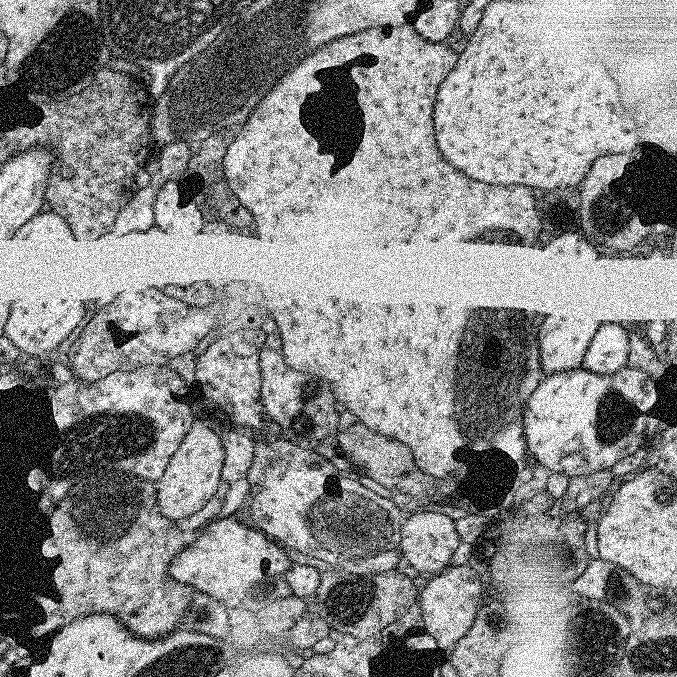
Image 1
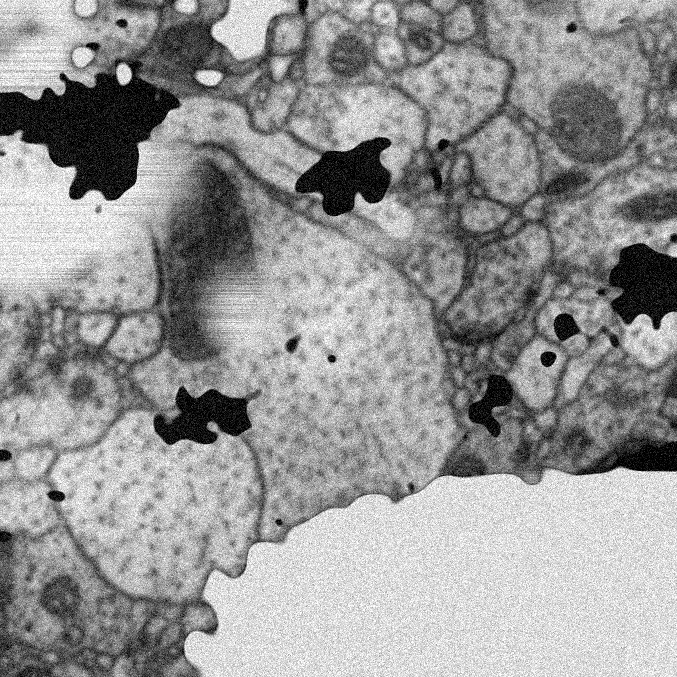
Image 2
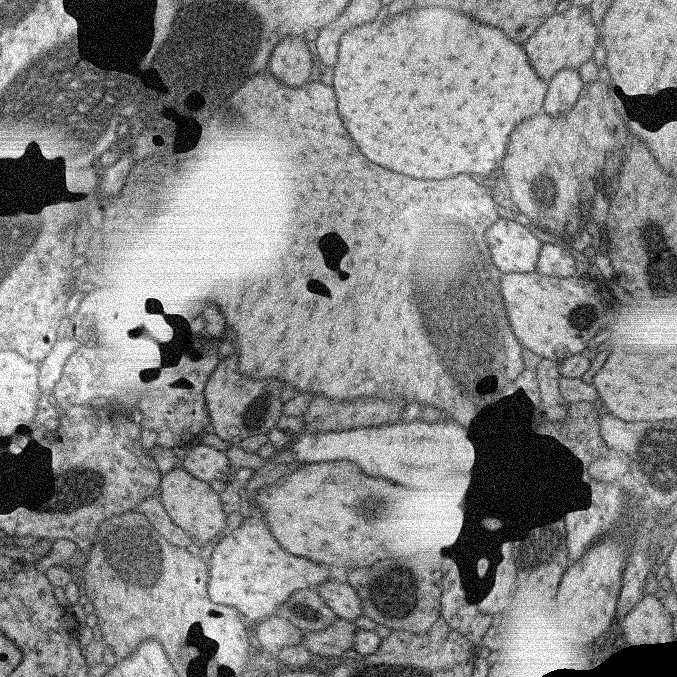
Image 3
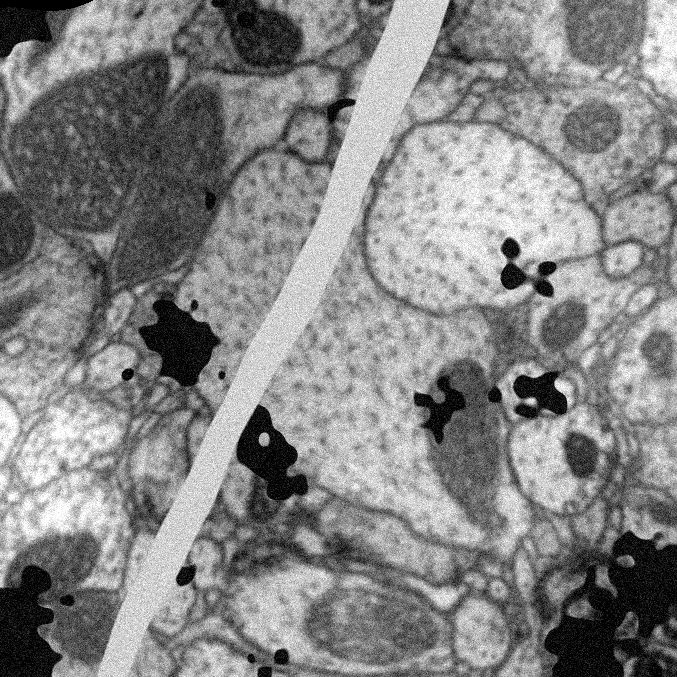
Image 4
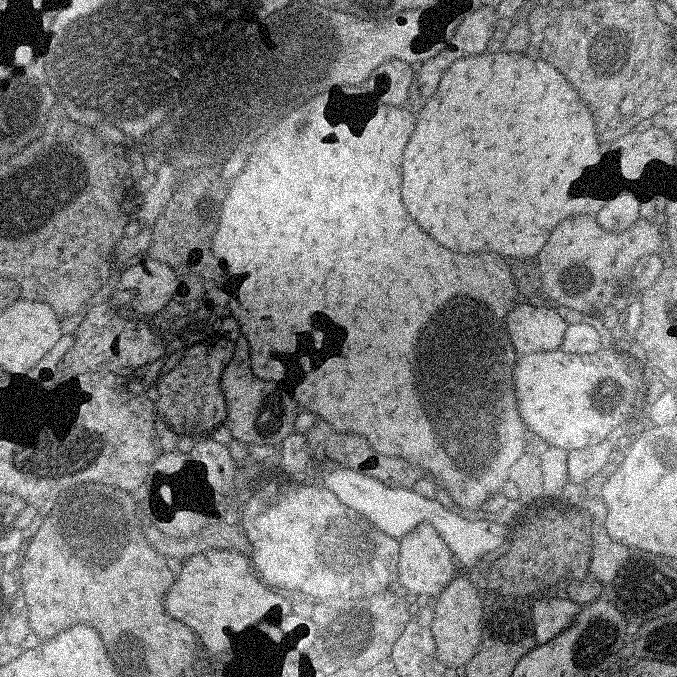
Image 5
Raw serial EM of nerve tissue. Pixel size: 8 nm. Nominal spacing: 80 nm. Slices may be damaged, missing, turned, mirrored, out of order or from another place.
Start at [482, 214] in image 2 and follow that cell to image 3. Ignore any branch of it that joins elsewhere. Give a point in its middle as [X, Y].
[206, 464]

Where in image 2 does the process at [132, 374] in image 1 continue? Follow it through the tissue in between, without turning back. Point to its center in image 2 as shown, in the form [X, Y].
[632, 216]

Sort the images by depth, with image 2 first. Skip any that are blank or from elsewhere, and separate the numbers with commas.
2, 3, 5, 4, 1

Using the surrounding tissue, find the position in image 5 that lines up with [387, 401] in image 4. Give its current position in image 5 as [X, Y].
[384, 319]

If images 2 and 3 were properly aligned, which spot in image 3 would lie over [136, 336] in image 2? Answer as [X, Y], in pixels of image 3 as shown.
[512, 249]

